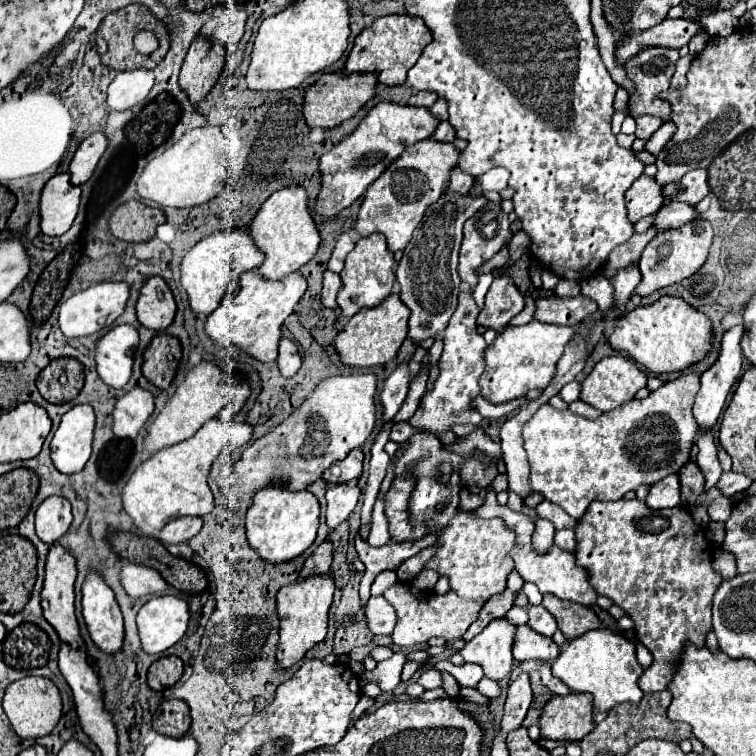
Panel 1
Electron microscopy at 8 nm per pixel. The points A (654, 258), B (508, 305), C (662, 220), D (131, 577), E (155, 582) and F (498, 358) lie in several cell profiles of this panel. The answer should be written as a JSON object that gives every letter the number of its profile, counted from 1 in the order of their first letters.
{"A":1,"B":2,"C":3,"D":4,"E":4,"F":5}

